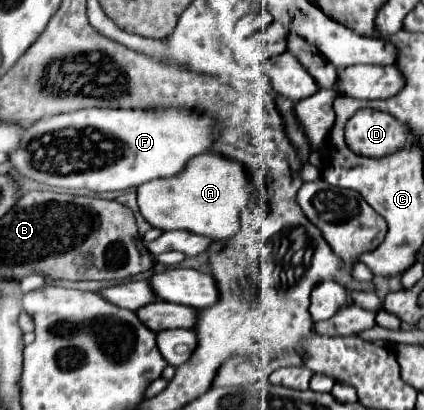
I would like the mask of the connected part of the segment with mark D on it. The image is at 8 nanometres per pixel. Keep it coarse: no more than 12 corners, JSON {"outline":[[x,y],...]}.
{"outline":[[360,109],[344,139],[352,151],[384,157],[408,135],[390,115]]}

